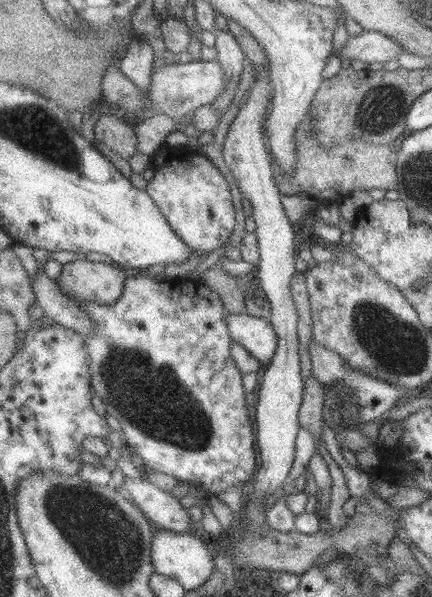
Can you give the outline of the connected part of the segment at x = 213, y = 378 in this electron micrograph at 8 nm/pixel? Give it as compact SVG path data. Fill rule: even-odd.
M140 276L130 278L123 297L114 304L98 304L96 301L84 302L78 300L81 306L88 310L88 314L98 322L96 333L87 336L87 350L91 359L91 370L93 374L93 390L102 397L107 405L108 413L126 428L124 434L128 436L128 442L132 442L132 449L138 450L142 458L146 458L148 466L152 466L152 474L166 473L176 477L180 481L190 480L202 491L207 491L216 496L224 494L232 486L244 486L243 490L251 491L258 470L262 462L256 452L256 428L252 417L255 415L253 398L246 392L244 386L244 372L240 369L238 362L232 353L232 344L235 340L228 325L230 312L226 310L226 304L220 296L220 292L212 290L203 279L175 278L172 280L157 280L153 276Z

